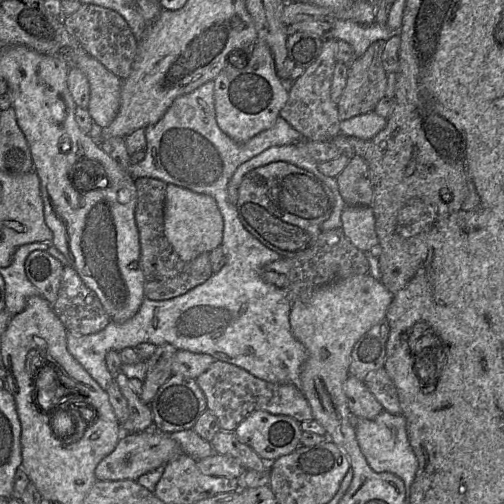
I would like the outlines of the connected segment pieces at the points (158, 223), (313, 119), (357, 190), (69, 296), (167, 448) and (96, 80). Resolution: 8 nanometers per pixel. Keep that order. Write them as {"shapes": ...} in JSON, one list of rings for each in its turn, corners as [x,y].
{"shapes":[[[[148,177],[135,180],[135,221],[139,232],[140,262],[144,275],[144,295],[150,300],[168,300],[183,295],[206,282],[212,275],[210,252],[191,261],[182,260],[164,234],[165,182]]],[[[333,37],[323,38],[321,52],[315,62],[307,67],[298,79],[289,83],[289,97],[279,115],[307,140],[327,141],[340,133],[338,105],[330,94],[337,62],[336,51],[337,40]]],[[[359,155],[350,156],[348,164],[336,180],[346,206],[371,206],[373,187],[369,166],[364,158]]],[[[69,265],[64,266],[58,297],[52,308],[67,331],[80,335],[101,331],[111,322],[97,295],[83,283],[75,269]]],[[[153,427],[140,433],[123,433],[113,452],[103,458],[96,466],[95,477],[99,481],[136,481],[141,475],[165,465],[181,453],[179,444],[168,433],[158,431]]],[[[88,53],[76,55],[76,65],[87,77],[90,98],[87,107],[92,121],[101,129],[116,117],[120,107],[122,80]]]]}

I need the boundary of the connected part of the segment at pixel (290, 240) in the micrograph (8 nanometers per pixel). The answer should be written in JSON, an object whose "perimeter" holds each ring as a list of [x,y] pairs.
{"perimeter":[[[275,161],[264,166],[257,167],[245,174],[238,189],[238,201],[236,207],[241,223],[257,240],[259,240],[267,248],[280,254],[281,258],[293,258],[313,248],[322,232],[323,222],[329,218],[333,210],[334,198],[333,193],[327,184],[319,179],[314,173],[286,161]]]}

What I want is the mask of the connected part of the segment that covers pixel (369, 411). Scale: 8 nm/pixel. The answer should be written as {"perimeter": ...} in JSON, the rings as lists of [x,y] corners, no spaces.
{"perimeter":[[[348,375],[344,392],[350,412],[354,417],[374,419],[383,411],[382,405],[367,388],[365,383],[353,375]]]}

